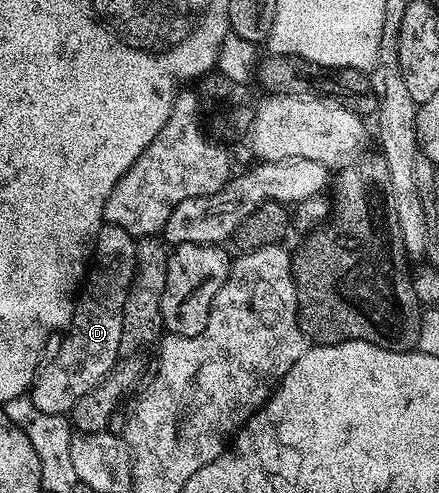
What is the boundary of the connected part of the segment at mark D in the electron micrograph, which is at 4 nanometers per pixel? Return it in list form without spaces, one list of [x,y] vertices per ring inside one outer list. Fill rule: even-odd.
[[[103,223],[92,245],[92,263],[74,301],[69,328],[61,337],[62,345],[50,361],[43,363],[28,389],[28,395],[39,410],[65,416],[104,377],[114,369],[124,347],[121,338],[122,311],[126,295],[133,284],[136,266],[136,238],[120,226]]]

